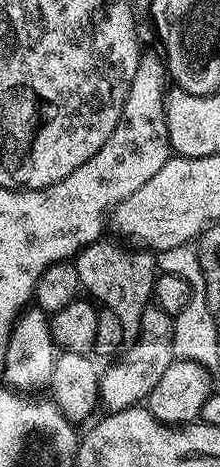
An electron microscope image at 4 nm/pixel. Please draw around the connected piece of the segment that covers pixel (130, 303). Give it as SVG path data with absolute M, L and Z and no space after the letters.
M106 240L91 242L75 255L73 261L77 268L80 287L84 291L95 290L96 296L103 301L102 305L117 312L124 331L135 332L140 329L142 313L153 302L157 258L154 253L142 248L123 246L114 246Z

